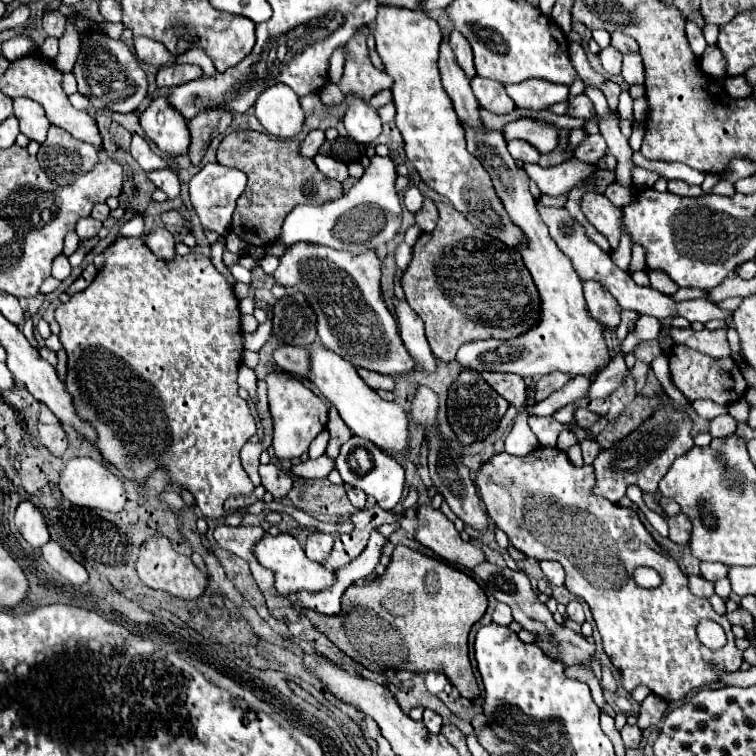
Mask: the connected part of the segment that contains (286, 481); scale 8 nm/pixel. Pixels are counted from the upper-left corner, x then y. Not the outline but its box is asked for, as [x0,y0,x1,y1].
[260,462,292,498]

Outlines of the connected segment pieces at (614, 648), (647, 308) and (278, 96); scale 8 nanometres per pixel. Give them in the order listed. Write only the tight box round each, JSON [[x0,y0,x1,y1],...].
[[474,446,742,700],[538,206,732,324],[254,84,304,138]]

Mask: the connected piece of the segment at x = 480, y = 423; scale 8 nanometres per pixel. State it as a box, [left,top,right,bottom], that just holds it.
[448,370,510,446]

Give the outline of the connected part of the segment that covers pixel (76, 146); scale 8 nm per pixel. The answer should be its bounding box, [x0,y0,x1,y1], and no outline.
[38,126,98,184]

